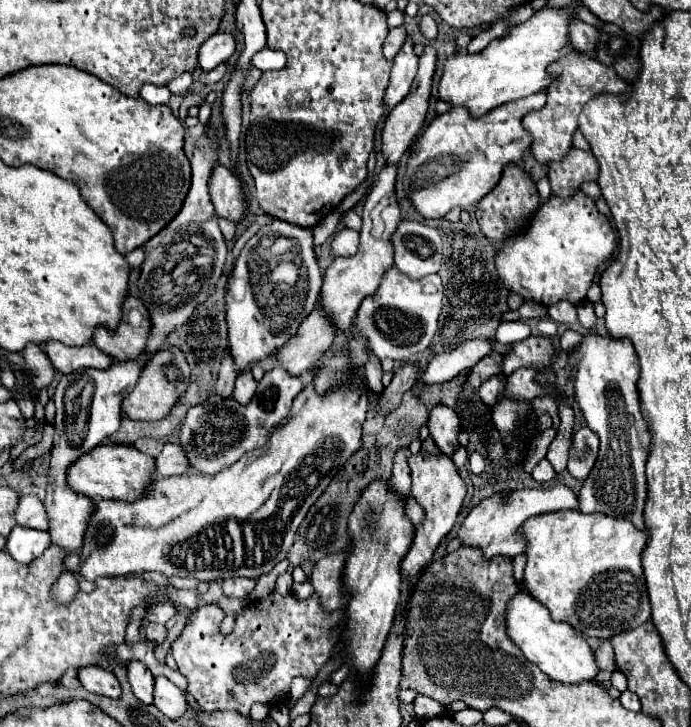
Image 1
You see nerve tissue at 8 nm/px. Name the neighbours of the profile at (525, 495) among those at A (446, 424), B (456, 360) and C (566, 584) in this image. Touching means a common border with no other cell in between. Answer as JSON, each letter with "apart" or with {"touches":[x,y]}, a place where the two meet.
{"A":"apart","B":"apart","C":{"touches":[536,516]}}

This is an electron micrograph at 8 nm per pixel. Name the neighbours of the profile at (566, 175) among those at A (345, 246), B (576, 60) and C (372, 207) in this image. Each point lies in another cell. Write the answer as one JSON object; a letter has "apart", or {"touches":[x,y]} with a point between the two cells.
{"A":"apart","B":{"touches":[562,158]},"C":"apart"}

